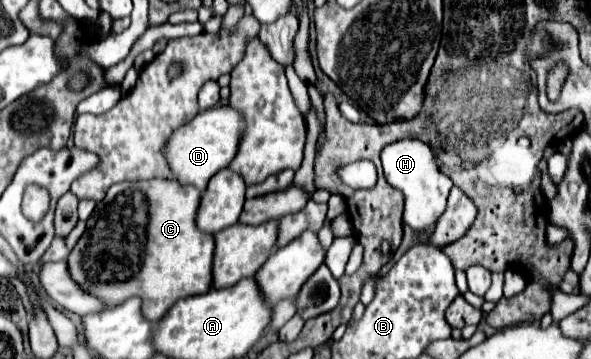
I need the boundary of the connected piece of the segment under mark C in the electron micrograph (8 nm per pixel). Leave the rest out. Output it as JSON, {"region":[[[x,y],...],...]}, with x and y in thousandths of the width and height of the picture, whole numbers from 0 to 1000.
{"region":[[[257,496],[257,501],[237,501],[237,507],[200,507],[193,518],[186,518],[183,540],[176,557],[169,557],[156,591],[156,602],[146,613],[146,646],[135,657],[135,669],[129,674],[129,685],[122,691],[118,713],[115,713],[115,758],[122,763],[122,780],[132,797],[142,797],[142,808],[149,808],[149,819],[162,819],[162,830],[169,830],[176,847],[183,852],[196,852],[223,825],[237,825],[240,830],[240,875],[244,886],[250,886],[254,897],[271,897],[274,880],[284,869],[284,858],[305,836],[305,830],[318,830],[318,825],[332,825],[332,819],[345,819],[355,808],[359,797],[359,708],[362,708],[362,663],[359,652],[345,652],[332,635],[332,585],[338,568],[338,529],[328,518],[305,518],[298,501],[271,501],[271,496]]]}

